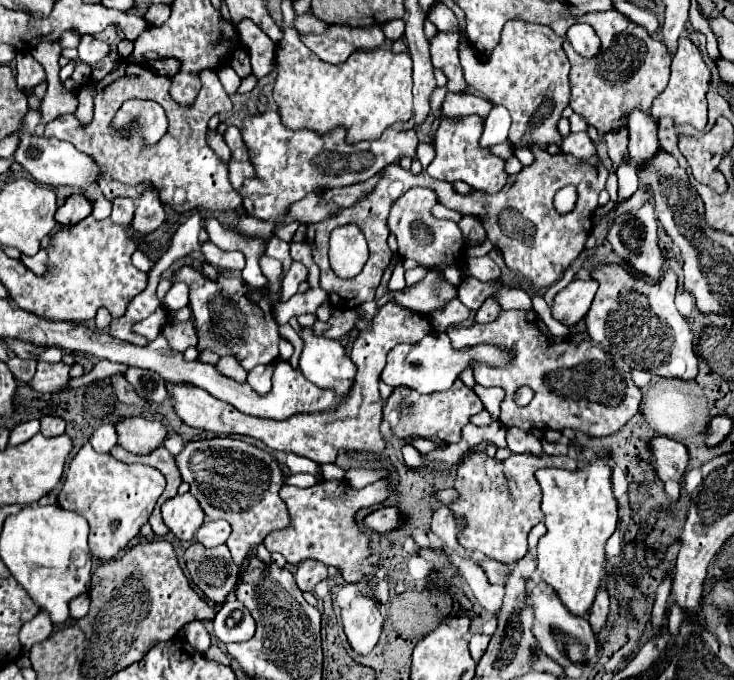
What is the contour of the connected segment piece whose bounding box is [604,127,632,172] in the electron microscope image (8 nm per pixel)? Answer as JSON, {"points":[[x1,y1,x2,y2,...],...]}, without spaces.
{"points":[[625,127,609,131,604,136,608,148,608,155,613,162,613,171,615,172,623,159,632,163,628,152,628,132]]}

